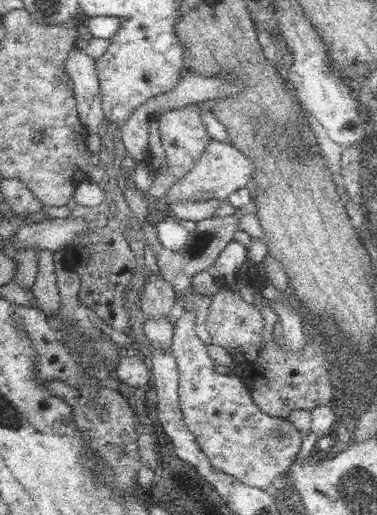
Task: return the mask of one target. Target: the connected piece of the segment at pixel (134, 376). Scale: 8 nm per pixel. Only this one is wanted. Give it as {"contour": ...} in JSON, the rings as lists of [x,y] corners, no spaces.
{"contour":[[[127,351],[119,360],[114,376],[118,382],[132,389],[148,384],[150,374],[149,362],[135,351]]]}

